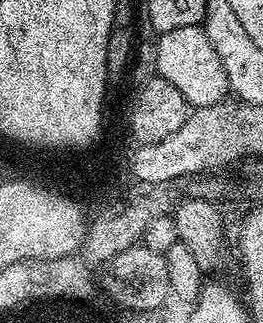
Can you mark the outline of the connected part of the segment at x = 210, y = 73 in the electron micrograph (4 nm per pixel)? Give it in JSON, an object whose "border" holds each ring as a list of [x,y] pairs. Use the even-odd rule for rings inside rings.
{"border":[[[202,25],[173,28],[173,32],[158,35],[155,46],[155,66],[158,77],[169,80],[187,101],[188,107],[212,106],[228,97],[229,87],[225,70],[217,60],[213,46],[203,32]]]}

